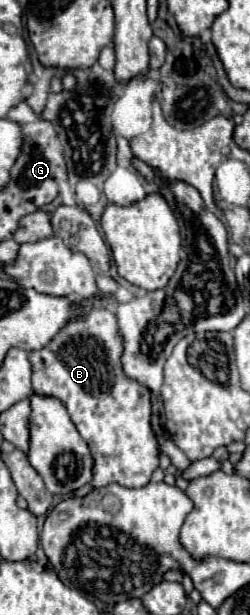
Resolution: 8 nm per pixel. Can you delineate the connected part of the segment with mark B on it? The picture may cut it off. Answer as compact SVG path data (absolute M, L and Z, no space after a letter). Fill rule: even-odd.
M91 308L89 312L85 312L81 318L73 318L65 328L61 328L61 332L43 348L43 350L35 350L31 352L31 364L33 364L33 390L39 394L39 396L51 396L51 398L57 398L65 404L73 424L77 426L79 434L83 436L83 440L87 442L89 450L91 450L91 456L95 460L93 464L93 480L91 480L91 486L93 488L101 488L101 486L107 486L107 484L121 484L121 486L127 486L127 488L143 488L145 484L149 484L151 480L151 474L153 470L159 466L159 442L157 442L157 436L151 428L151 404L149 404L149 388L145 388L145 384L137 384L137 380L129 380L125 376L125 372L121 372L121 334L117 332L117 316L107 310L107 308Z

